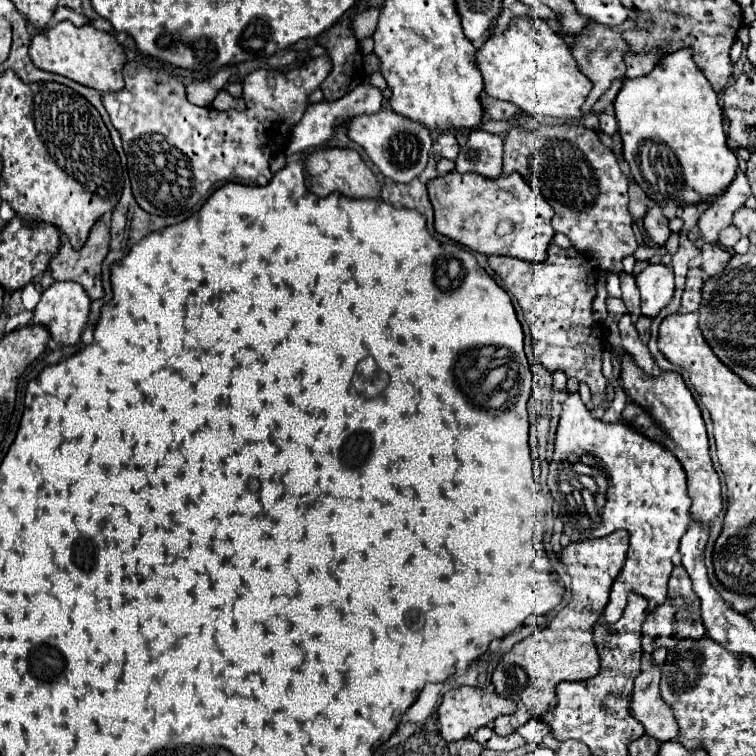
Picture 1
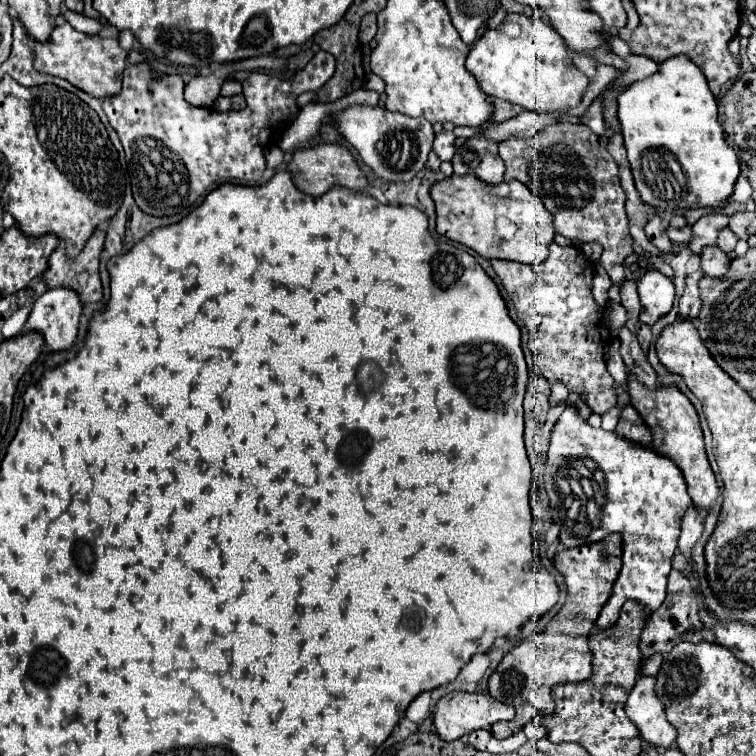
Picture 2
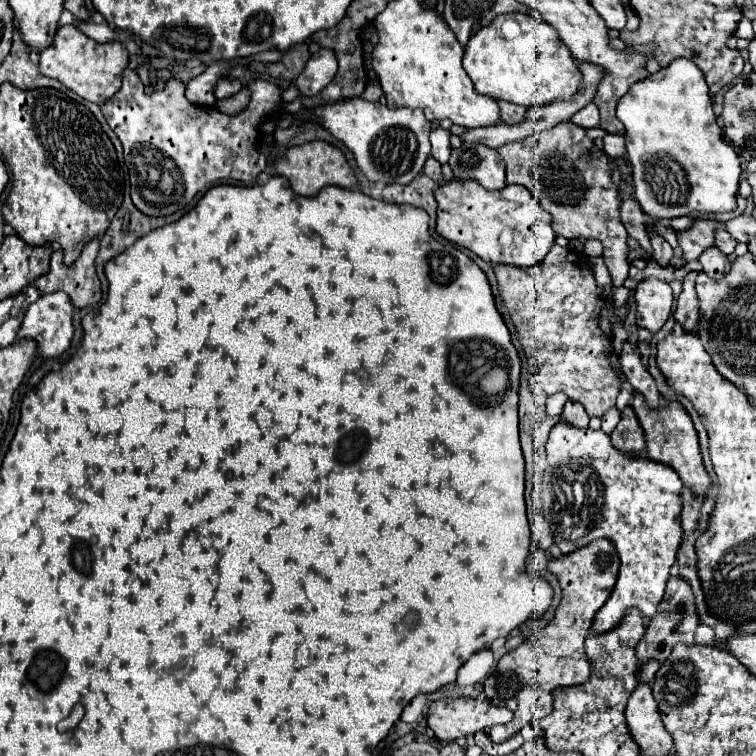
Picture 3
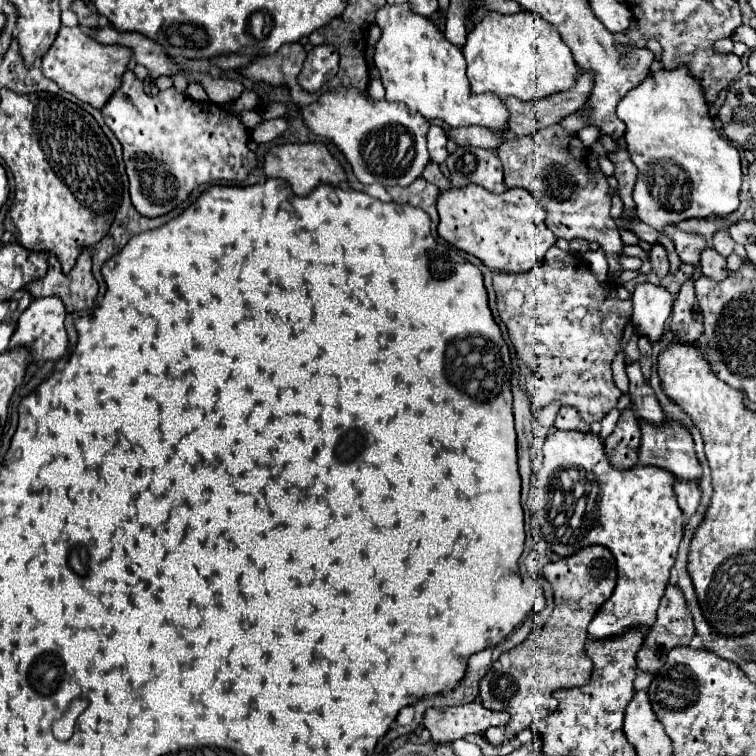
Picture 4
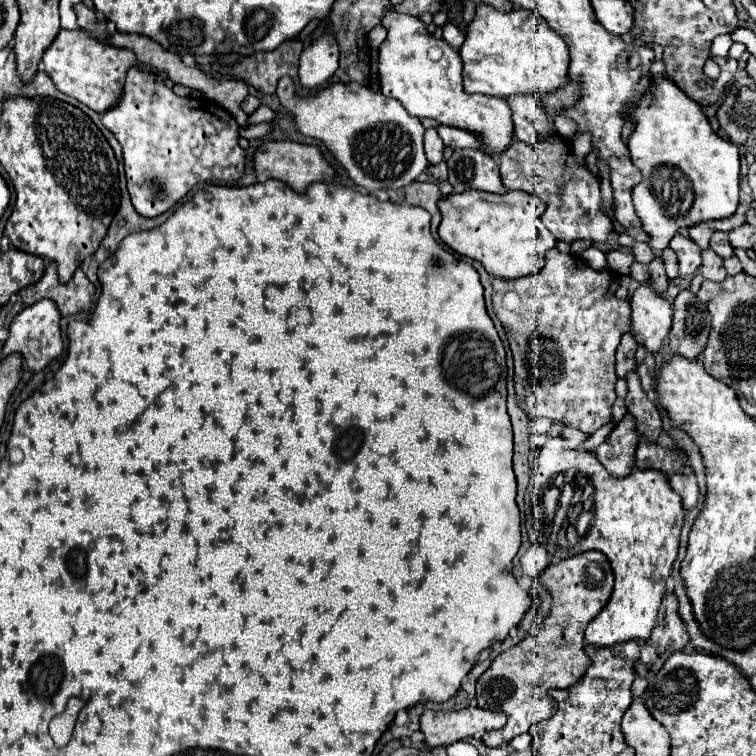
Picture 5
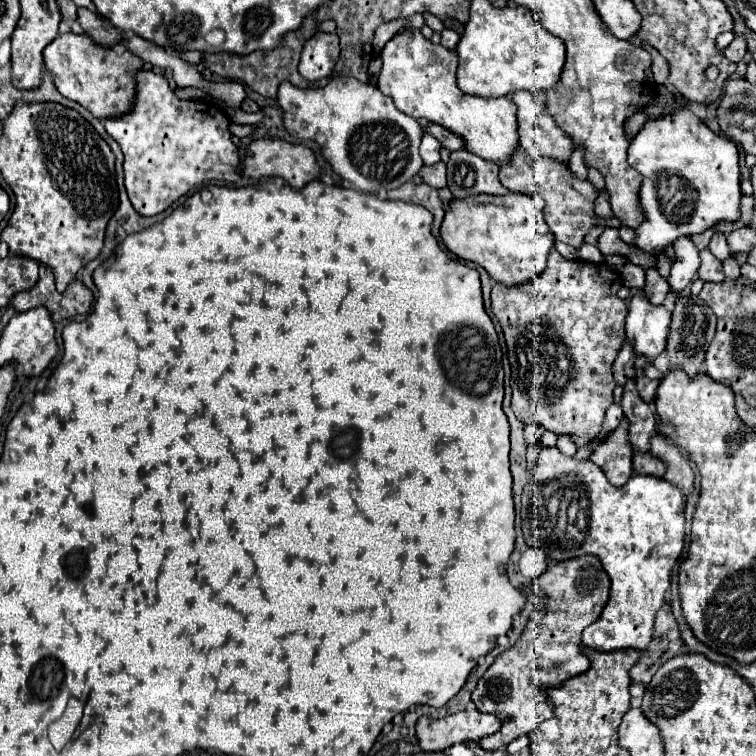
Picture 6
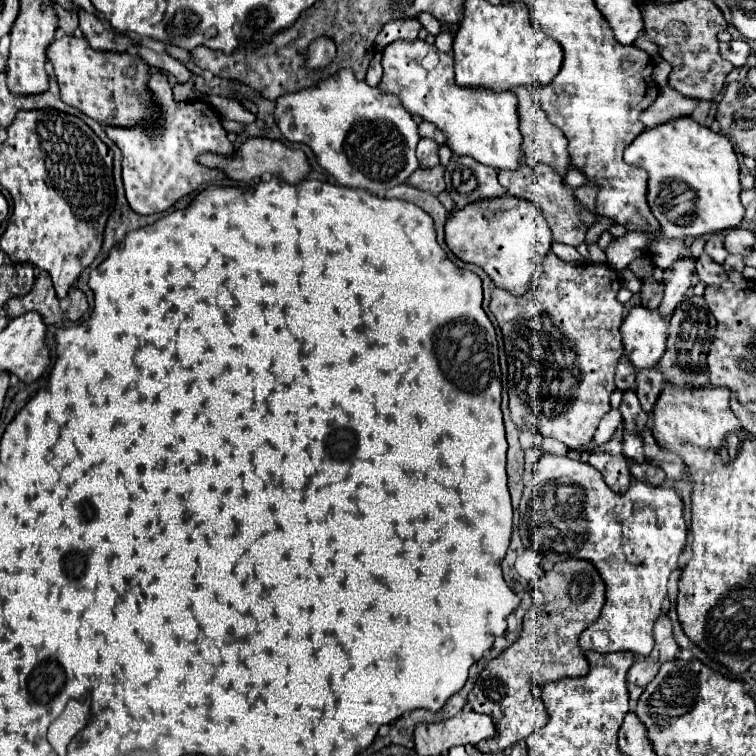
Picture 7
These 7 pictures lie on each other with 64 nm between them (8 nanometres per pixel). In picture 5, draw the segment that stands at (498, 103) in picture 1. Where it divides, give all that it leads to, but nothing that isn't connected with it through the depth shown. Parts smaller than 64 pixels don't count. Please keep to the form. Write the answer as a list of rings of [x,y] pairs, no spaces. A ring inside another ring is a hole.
[[[510,96],[506,98],[506,102],[512,110],[514,136],[518,140],[536,144],[536,140],[556,134],[554,122],[552,118],[544,116],[538,96]]]

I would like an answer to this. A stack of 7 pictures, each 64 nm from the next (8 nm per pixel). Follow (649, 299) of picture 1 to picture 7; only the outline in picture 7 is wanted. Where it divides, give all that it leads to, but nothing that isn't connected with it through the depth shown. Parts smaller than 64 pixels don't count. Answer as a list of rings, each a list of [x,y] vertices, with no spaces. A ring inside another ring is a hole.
[[[634,306],[622,322],[624,350],[636,368],[652,368],[666,350],[668,320],[658,310]]]

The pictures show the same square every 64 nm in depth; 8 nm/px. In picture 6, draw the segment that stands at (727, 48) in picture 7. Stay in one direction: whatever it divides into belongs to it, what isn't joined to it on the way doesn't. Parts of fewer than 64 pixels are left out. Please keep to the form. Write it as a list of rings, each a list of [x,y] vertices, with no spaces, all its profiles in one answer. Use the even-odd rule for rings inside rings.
[[[734,38],[732,44],[724,50],[724,56],[732,62],[740,62],[744,58],[744,54],[746,54],[746,42],[742,38]]]

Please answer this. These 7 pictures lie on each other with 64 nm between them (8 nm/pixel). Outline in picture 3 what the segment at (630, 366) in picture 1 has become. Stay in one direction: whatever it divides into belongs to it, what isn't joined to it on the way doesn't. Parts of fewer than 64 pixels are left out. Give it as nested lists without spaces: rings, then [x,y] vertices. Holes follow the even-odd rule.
[[[634,392],[632,408],[634,408],[644,432],[646,432],[646,456],[656,462],[670,464],[678,472],[678,476],[682,478],[684,486],[692,488],[692,492],[700,500],[704,500],[706,494],[712,490],[712,478],[708,476],[708,472],[704,468],[702,450],[698,444],[698,432],[694,428],[694,422],[690,418],[688,410],[678,400],[664,402],[660,408],[650,408],[646,398],[640,392]]]

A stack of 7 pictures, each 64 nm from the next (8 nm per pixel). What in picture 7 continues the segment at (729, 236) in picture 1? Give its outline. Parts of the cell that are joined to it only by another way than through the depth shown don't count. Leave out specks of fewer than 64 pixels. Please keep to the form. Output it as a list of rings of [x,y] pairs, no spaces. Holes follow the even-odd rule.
[[[710,234],[708,236],[708,242],[706,242],[706,254],[712,258],[712,260],[716,260],[716,262],[724,262],[726,260],[726,256],[728,256],[728,252],[726,252],[726,248],[724,248],[724,236],[722,234]]]

